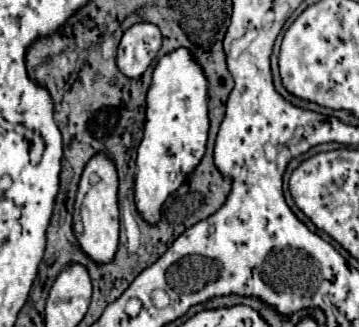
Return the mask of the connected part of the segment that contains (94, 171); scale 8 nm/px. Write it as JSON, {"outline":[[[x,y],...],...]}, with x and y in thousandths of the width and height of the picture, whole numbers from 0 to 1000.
{"outline":[[[270,465],[237,508],[220,581],[209,606],[209,648],[203,648],[203,703],[209,722],[237,765],[242,783],[253,783],[265,801],[309,801],[326,746],[331,746],[331,630],[326,630],[326,587],[331,587],[331,550],[326,550],[326,514],[320,495],[292,477],[287,465]]]}

